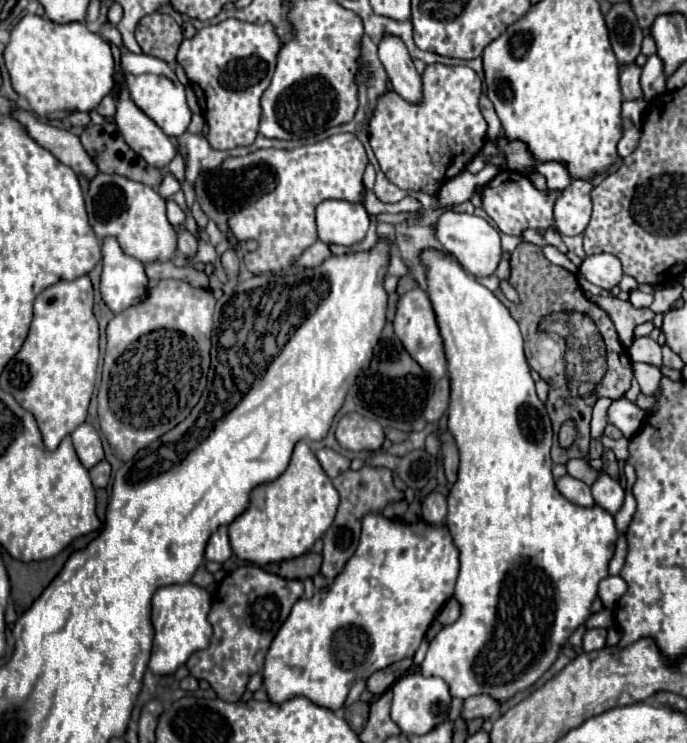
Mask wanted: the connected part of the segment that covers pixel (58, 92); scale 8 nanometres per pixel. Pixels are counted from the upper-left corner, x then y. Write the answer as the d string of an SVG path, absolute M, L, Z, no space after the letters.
M24 15L10 33L10 43L4 49L6 69L12 79L14 91L24 97L30 109L48 121L62 121L74 111L92 111L114 87L114 59L110 43L104 41L98 33L90 33L84 23L52 23L48 17Z

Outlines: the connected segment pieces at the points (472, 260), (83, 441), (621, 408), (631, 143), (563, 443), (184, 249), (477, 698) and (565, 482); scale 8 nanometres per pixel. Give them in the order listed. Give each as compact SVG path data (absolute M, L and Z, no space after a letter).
M444 211L436 223L436 235L442 243L442 247L458 259L458 263L474 277L488 277L496 273L496 267L502 257L502 247L500 247L500 235L498 231L482 217L478 215L468 215L468 213L454 213L454 211Z
M82 423L74 433L72 433L72 441L74 441L74 449L82 461L82 465L86 469L92 469L96 463L100 463L104 459L104 451L102 451L102 441L100 435L96 433L96 429L88 423Z
M626 397L614 399L608 409L608 423L616 425L626 439L632 439L640 431L644 419L646 419L644 409L640 409L634 401L628 401Z
M628 123L628 127L624 129L624 137L618 143L618 155L628 157L638 147L638 141L640 141L640 125Z
M568 419L568 421L560 427L560 435L558 435L560 447L564 447L564 449L572 447L574 439L576 439L576 423L574 423L572 419Z
M182 229L178 231L178 249L184 257L194 257L196 255L196 249L198 249L198 241L196 237L188 231L188 229Z
M474 695L474 697L468 697L464 701L464 707L462 707L462 713L460 717L470 721L470 719L476 719L476 717L492 717L496 711L498 711L500 703L488 695Z
M564 475L556 481L558 485L558 491L568 499L572 501L574 505L580 505L580 507L594 507L594 499L592 499L592 493L590 493L590 487L580 481L580 479L574 479L570 475Z

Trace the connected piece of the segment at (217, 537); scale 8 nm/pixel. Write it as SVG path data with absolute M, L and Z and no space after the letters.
M218 527L206 545L206 561L224 563L230 559L230 555L232 555L232 549L230 549L230 541L228 541L228 529Z

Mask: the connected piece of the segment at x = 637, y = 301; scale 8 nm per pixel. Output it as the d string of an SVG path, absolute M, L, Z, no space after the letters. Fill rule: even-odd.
M632 291L630 293L630 303L636 307L636 309L640 309L640 307L650 307L650 303L652 303L652 295L648 295L648 293L642 293L642 291Z

